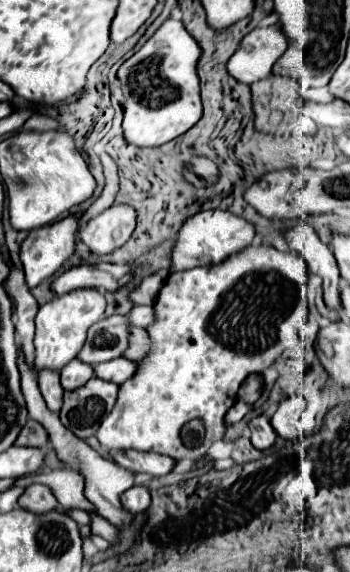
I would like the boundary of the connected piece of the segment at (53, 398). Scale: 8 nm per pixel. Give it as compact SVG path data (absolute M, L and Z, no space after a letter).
M42 371L40 373L40 391L42 391L42 397L44 401L48 403L48 409L58 413L62 409L62 385L60 385L60 379L58 379L58 373L52 373L52 371Z

